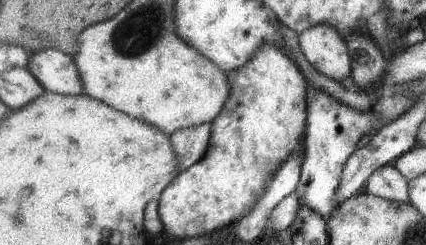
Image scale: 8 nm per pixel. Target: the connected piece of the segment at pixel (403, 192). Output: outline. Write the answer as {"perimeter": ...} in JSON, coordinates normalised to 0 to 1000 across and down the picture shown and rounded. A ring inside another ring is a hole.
{"perimeter":[[[918,673],[880,690],[857,739],[857,771],[862,792],[906,820],[958,829],[958,735]]]}

